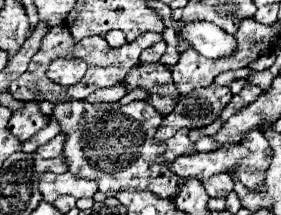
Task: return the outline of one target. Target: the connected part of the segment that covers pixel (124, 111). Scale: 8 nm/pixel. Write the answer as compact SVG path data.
M66 100L54 104L52 118L66 136L62 154L72 176L94 180L98 190L106 196L116 196L124 190L148 190L160 198L176 196L180 178L170 166L180 154L192 154L194 142L188 138L188 130L182 128L164 144L152 144L152 136L160 126L162 116L158 116L156 108L146 100L134 100L126 106L120 106L118 102Z

